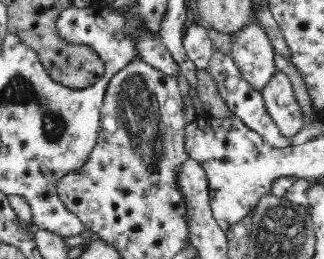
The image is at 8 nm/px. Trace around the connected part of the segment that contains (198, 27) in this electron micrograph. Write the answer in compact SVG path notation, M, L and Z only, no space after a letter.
M203 22L192 24L186 30L183 44L188 53L188 58L195 63L197 69L200 71L207 71L215 47L208 37L206 25Z

